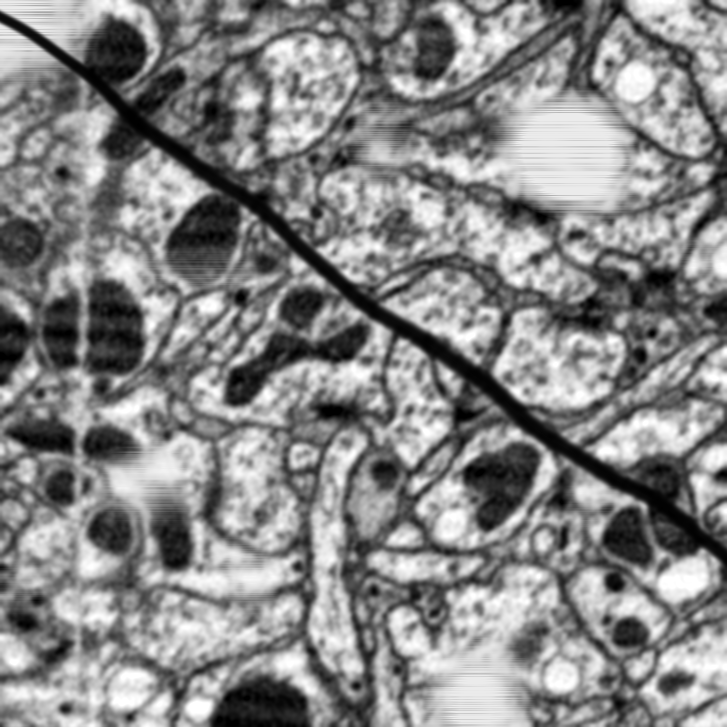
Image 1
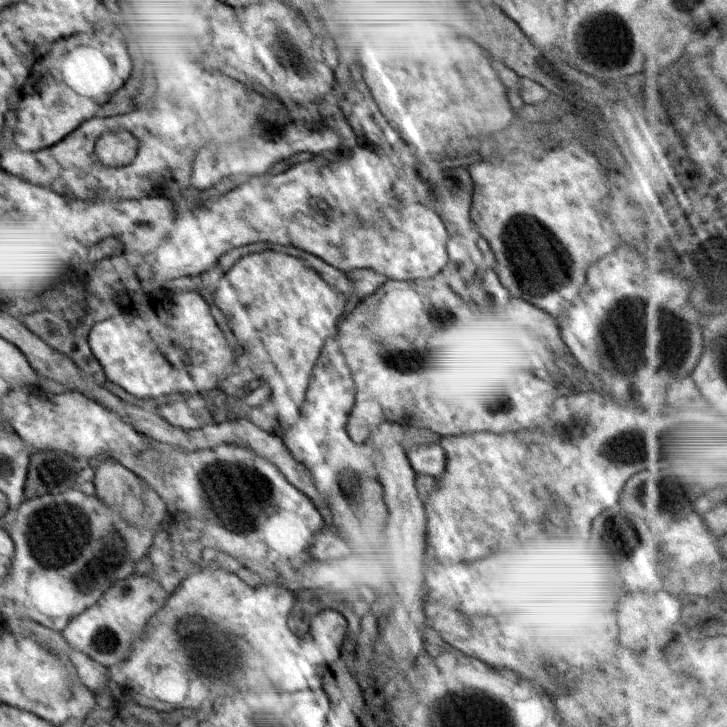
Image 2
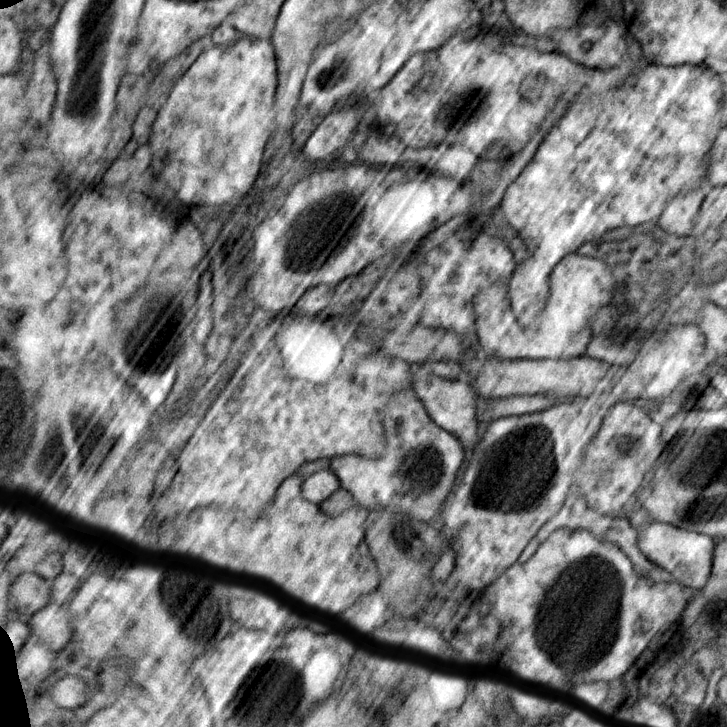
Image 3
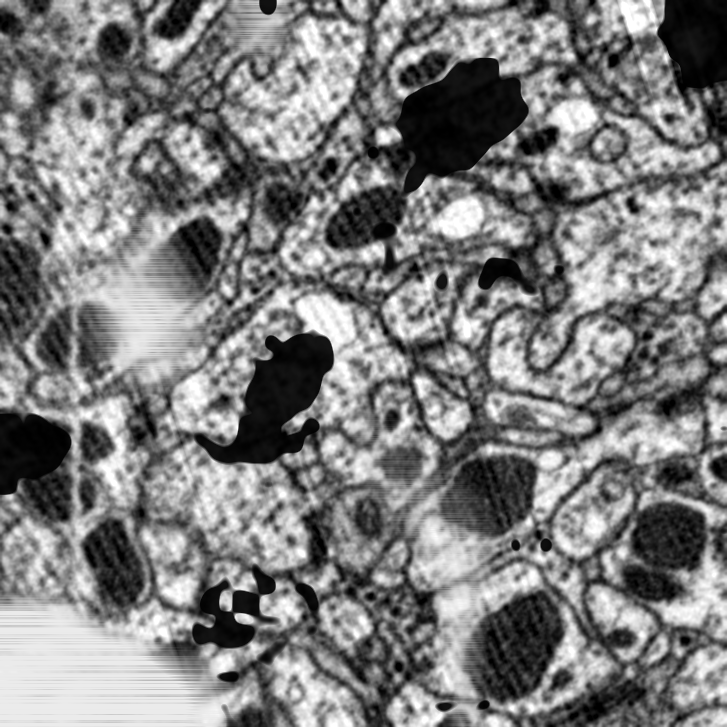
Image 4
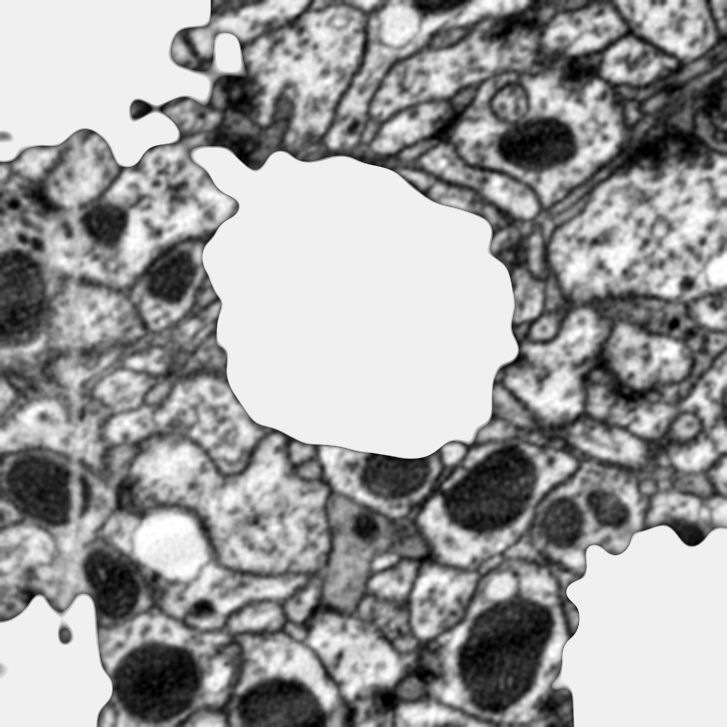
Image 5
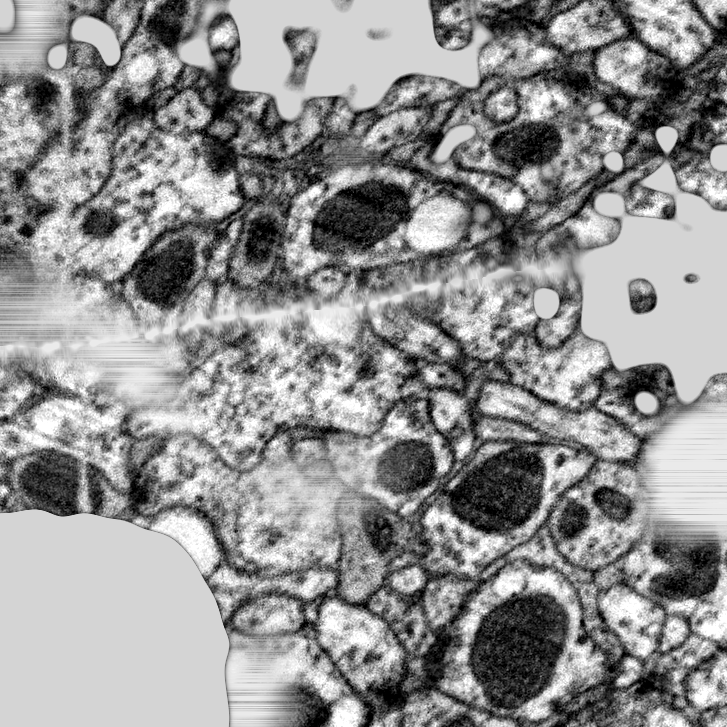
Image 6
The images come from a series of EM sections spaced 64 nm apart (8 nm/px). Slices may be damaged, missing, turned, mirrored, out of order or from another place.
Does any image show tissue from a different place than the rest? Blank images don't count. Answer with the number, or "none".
none

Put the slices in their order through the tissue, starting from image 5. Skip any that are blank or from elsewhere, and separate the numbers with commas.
5, 6, 3, 4, 2, 1

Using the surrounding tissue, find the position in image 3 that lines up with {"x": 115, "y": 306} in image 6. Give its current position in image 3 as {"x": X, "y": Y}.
{"x": 111, "y": 393}

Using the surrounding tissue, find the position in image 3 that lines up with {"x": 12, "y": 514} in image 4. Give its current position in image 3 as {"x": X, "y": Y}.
{"x": 80, "y": 575}

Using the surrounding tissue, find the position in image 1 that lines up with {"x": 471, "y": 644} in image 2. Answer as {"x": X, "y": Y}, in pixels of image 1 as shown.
{"x": 259, "y": 638}

